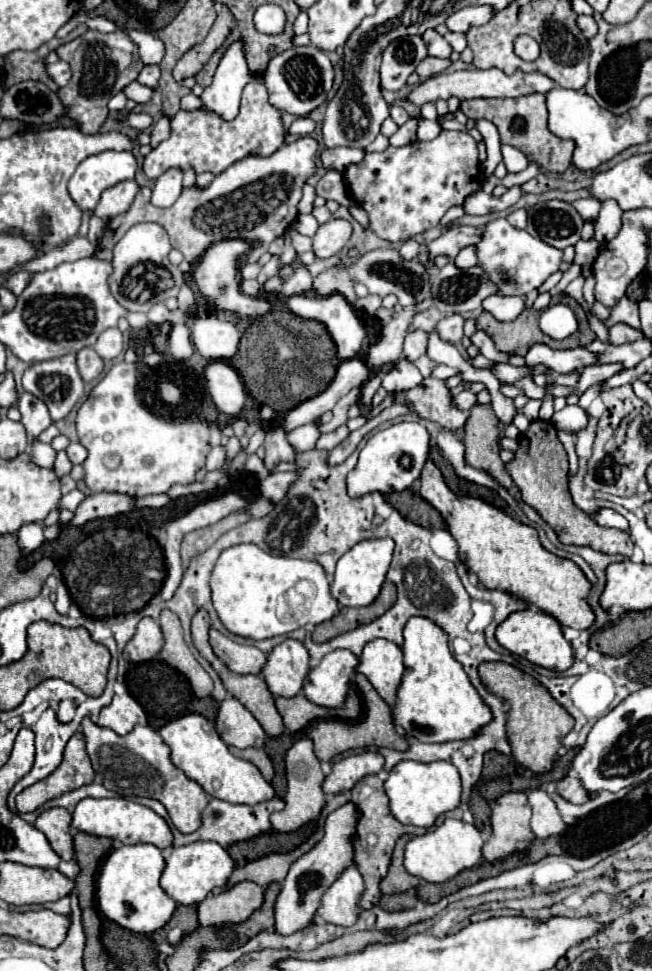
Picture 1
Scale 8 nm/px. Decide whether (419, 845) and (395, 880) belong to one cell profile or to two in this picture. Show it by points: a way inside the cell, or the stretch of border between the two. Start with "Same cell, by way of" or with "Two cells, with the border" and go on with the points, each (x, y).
Two cells, with the border (413, 837), (405, 849), (404, 866), (412, 876), (417, 876), (421, 881)

